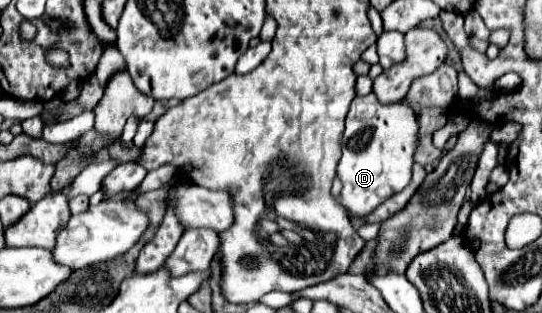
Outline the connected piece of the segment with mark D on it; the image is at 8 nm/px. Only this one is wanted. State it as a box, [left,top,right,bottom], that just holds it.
[338,93,420,217]

